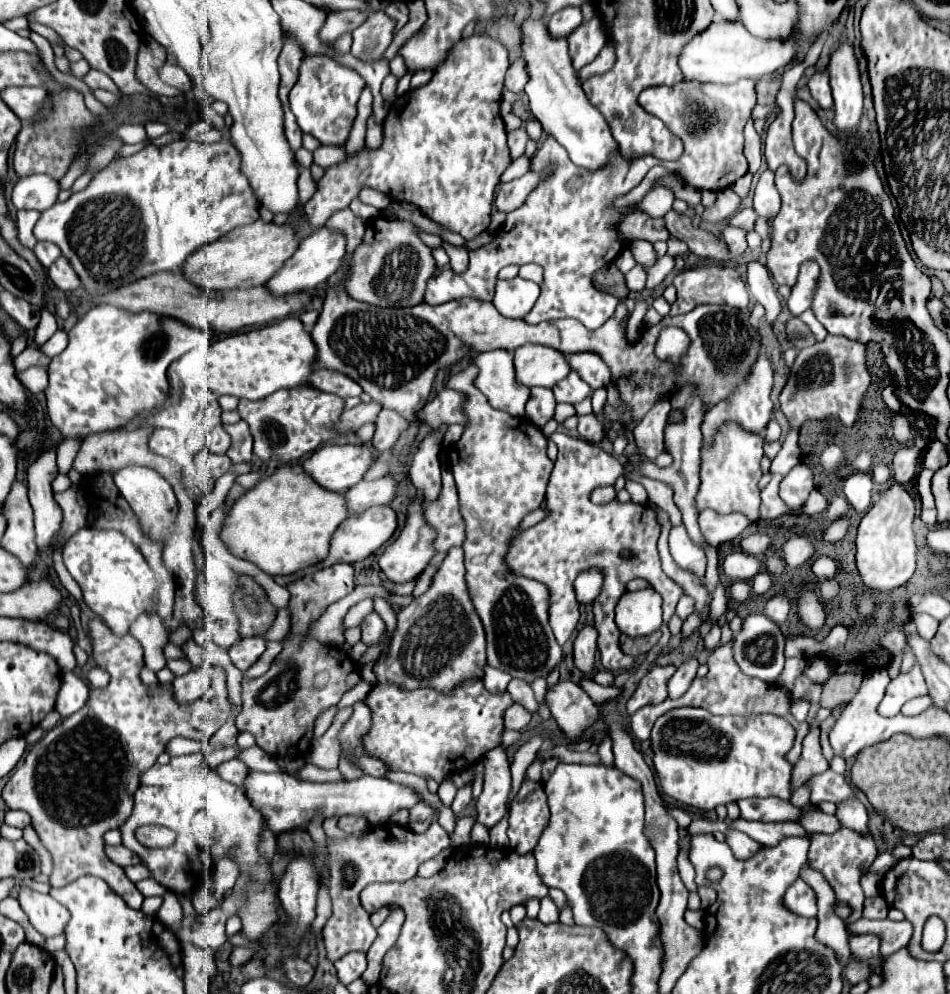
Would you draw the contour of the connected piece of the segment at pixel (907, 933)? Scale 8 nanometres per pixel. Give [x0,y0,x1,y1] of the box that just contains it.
[849,918,913,956]

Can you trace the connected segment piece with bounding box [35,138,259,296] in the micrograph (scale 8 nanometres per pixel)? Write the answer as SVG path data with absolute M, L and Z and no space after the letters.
M183 138L165 146L149 144L133 156L113 160L85 190L73 192L69 200L57 202L41 212L35 224L35 238L55 242L83 280L87 294L93 296L155 272L179 270L189 254L257 218L259 202L239 170L239 154L235 148L227 140L205 144Z

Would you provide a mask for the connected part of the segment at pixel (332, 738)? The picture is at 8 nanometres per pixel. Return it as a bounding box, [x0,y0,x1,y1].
[307,708,353,768]

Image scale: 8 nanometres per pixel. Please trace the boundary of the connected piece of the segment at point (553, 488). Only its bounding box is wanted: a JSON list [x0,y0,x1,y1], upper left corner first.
[505,432,683,672]

